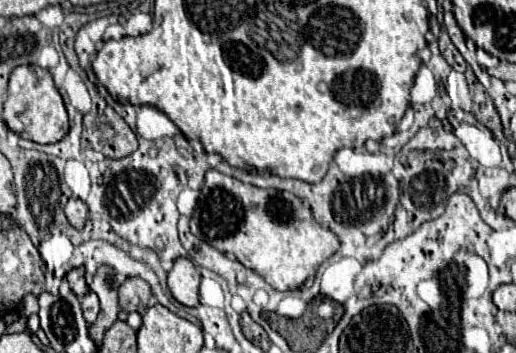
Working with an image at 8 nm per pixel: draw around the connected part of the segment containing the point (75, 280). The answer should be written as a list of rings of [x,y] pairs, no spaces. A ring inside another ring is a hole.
[[[78,267],[78,269],[68,271],[66,281],[68,281],[70,289],[72,289],[72,291],[74,291],[78,297],[88,293],[88,285],[86,285],[86,279],[84,279],[84,267]]]

